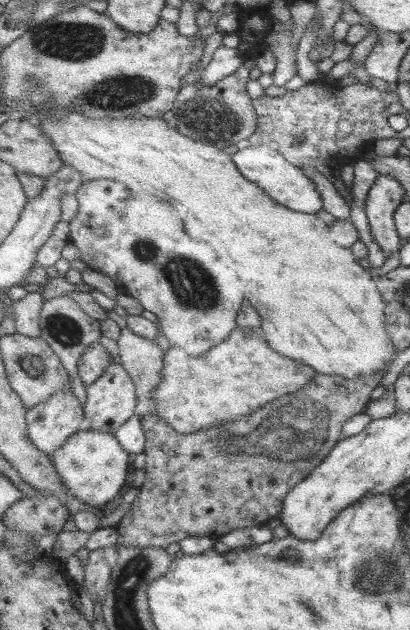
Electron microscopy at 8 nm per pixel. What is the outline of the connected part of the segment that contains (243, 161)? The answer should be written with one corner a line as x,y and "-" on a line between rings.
265,144
254,146
240,145
240,148
232,154
232,160
236,168
250,182
257,184
273,201
280,203
280,206
287,207
295,212
314,214
320,213
322,208
322,199
320,193
316,190
313,180
307,178
297,166
284,158
280,151
274,150

